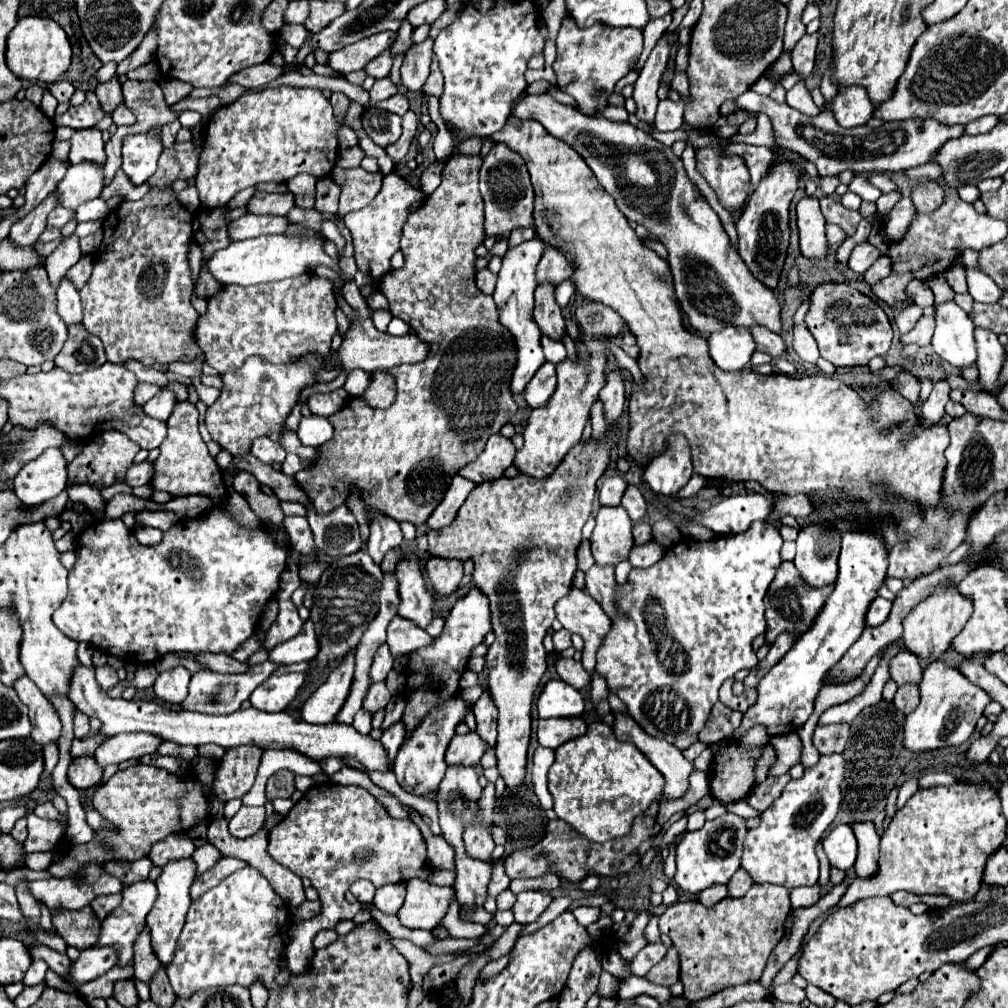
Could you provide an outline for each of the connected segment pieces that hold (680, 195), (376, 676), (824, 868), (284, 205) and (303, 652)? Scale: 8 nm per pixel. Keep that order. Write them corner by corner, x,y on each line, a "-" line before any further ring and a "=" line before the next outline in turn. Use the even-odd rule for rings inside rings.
549,93
543,95
525,95
521,101
517,101
511,109
513,117
519,119
535,119
539,121
553,137
569,141
573,149
585,159
585,163
595,173
597,181
603,185
603,189
617,201
617,207
621,213
633,221
643,225
653,237
657,237
667,247
667,263
673,273
675,281
675,295
679,301
681,311
689,319
691,327
699,333
711,335
727,325
733,327
755,327
763,325
773,333
781,333
781,305
775,297
775,293
765,287
761,281
757,281
749,269
745,269
745,263
741,261
739,253
731,247
731,241
717,217
717,213
709,207
707,199
699,193
699,189
691,183
683,169
683,161
671,151
671,147
665,147
657,139
653,139
649,133
633,127
631,123
617,123
609,119
597,119
597,117
585,117
571,105
557,103
=
381,649
381,653
377,653
377,657
375,657
375,661
373,661
371,683
375,683
375,681
385,681
391,669
393,669
393,655
389,653
389,649
=
822,841
817,844
815,848
817,856
820,861
820,871
818,884
824,886
830,882
830,864
827,856
825,855
822,847
=
257,191
249,203
247,203
247,213
255,215
287,215
293,209
293,193
287,195
275,195
275,193
265,193
=
305,621
303,629
297,637
277,645
269,651
269,659
277,661
279,665
293,665
301,661
309,661
319,653
319,639
313,627
313,621

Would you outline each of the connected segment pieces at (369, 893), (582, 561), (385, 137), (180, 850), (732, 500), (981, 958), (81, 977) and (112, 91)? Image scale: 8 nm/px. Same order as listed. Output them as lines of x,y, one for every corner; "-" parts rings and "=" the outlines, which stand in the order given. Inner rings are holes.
355,881
351,885
351,893
355,895
357,901
371,903
373,901
373,895
375,895
375,885
371,881
=
585,539
581,541
581,545
577,549
577,561
579,561
579,569
581,571
587,571
591,565
595,565
591,549
589,549
589,541
585,541
=
369,107
365,111
363,129
379,147
389,147
401,137
401,117
383,109
=
185,833
172,834
157,843
153,843
151,847
151,863
157,867
165,867
169,861
173,859
181,859
181,857
189,857
195,851
190,838
=
761,493
731,495
703,511
693,521
709,527
717,535
745,533
753,521
765,521
773,513
773,501
=
991,945
991,947
983,947
983,949
979,949
977,953
973,953
973,957
969,957
969,961
965,961
965,965
967,965
969,969
979,969
979,967
985,963
985,959
991,955
993,949
995,949
993,945
=
93,947
81,951
81,957
73,961
73,971
69,971
69,977
65,981
79,987
107,973
113,965
117,965
117,961
119,957
113,947
=
115,75
111,81
99,85
99,101
101,101
105,113
111,113
117,105
123,103
121,83
119,83
119,77
117,77
117,75

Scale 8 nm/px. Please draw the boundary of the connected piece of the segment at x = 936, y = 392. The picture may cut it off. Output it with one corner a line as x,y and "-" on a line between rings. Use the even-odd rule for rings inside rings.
945,379
935,383
929,399
921,407
921,417
919,417
921,427
929,429
939,423
939,419
945,415
945,403
949,401
949,391
951,391
951,387

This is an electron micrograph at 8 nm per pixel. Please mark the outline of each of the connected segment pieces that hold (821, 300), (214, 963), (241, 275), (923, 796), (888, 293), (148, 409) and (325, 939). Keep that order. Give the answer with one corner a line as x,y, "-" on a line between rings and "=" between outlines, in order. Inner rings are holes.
823,283
811,293
811,309
805,317
807,329
815,337
821,357
835,367
867,365
873,357
885,357
891,347
893,329
883,309
847,283
=
247,865
231,873
219,885
209,889
199,901
191,903
185,927
177,941
173,961
165,967
175,997
187,999
193,993
209,987
225,989
229,985
241,985
249,989
255,981
259,981
267,991
281,991
283,987
289,985
293,977
285,957
289,945
289,935
287,935
289,925
291,925
291,913
287,903
273,891
273,887
261,875
261,871
=
257,237
249,241
235,241
225,249
215,251
205,263
207,271
215,277
217,283
223,287
227,285
257,285
257,283
269,283
269,281
281,281
287,277
295,277
307,271
313,271
317,265
327,265
337,271
342,280
345,279
339,260
325,255
323,251
323,237
=
955,783
955,785
949,785
949,787
929,787
929,789
919,789
899,811
897,815
893,817
889,829
885,831
885,835
881,837
881,873
877,873
877,877
873,877
873,881
859,881
859,877
849,885
849,889
845,891
845,895
841,897
841,901
837,903
837,907
833,907
831,911
835,909
841,909
841,907
847,907
859,899
867,899
867,897
875,897
875,895
891,895
899,889
903,891
911,891
911,893
917,893
917,895
945,895
949,897
951,901
969,901
975,897
975,893
979,891
981,887
981,881
983,881
983,869
985,869
985,861
991,853
995,853
1003,841
1005,841
1005,827
1007,827
1007,821
1005,821
1005,815
1001,815
1001,801
999,801
999,795
995,793
995,789
987,783
981,783
981,785
975,785
975,783
=
947,189
941,207
937,207
927,215
915,213
911,223
907,225
907,231
899,239
893,239
889,243
887,257
891,259
891,275
875,283
871,291
893,309
901,307
903,303
911,303
907,295
909,281
929,279
931,275
939,275
947,271
965,249
981,251
1005,239
1005,233
1007,233
1005,221
993,219
987,213
977,213
971,203
965,203
957,195
955,189
=
167,389
159,391
151,401
147,401
143,405
143,409
145,409
145,413
149,417
161,419
161,421
167,421
169,419
173,407
175,407
175,393
173,391
167,391
=
319,931
317,937
315,937
315,949
323,949
323,947
335,943
337,937
339,937
339,935
337,935
335,931

